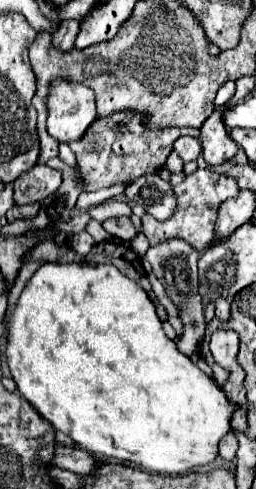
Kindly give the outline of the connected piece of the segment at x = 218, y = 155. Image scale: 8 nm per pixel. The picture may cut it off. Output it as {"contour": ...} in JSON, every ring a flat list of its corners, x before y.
{"contour":[[214,110,212,116,206,118,206,122,200,128,200,140,202,140,202,156,210,166,222,164,226,160,230,160,236,150,238,144,230,138,226,126,224,126,224,118,222,112]]}

